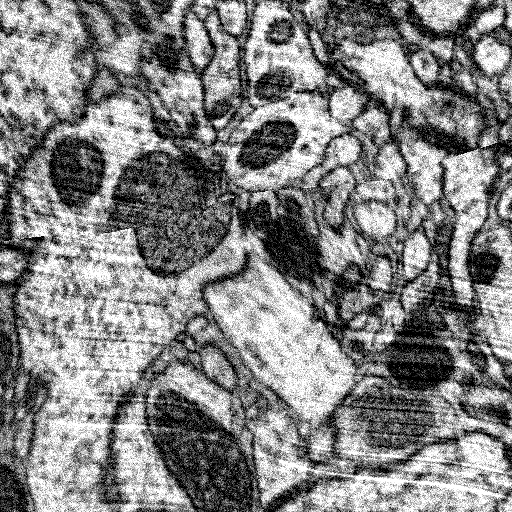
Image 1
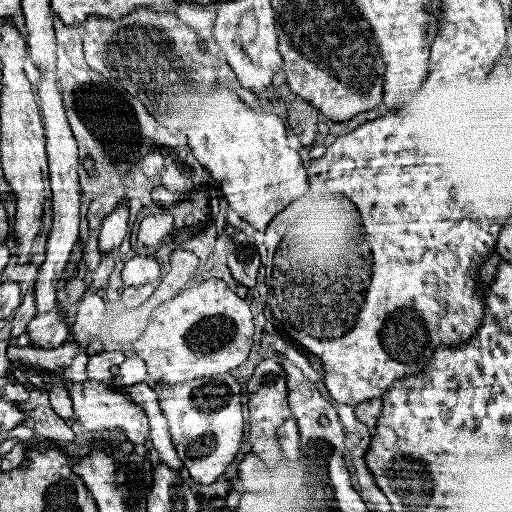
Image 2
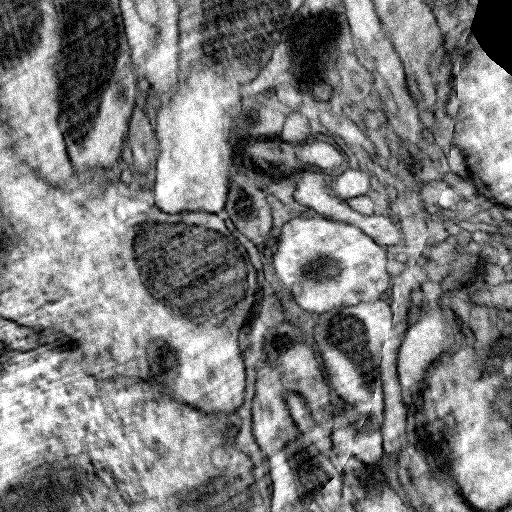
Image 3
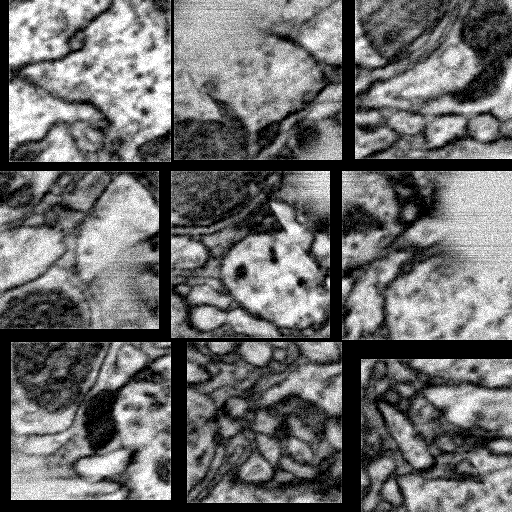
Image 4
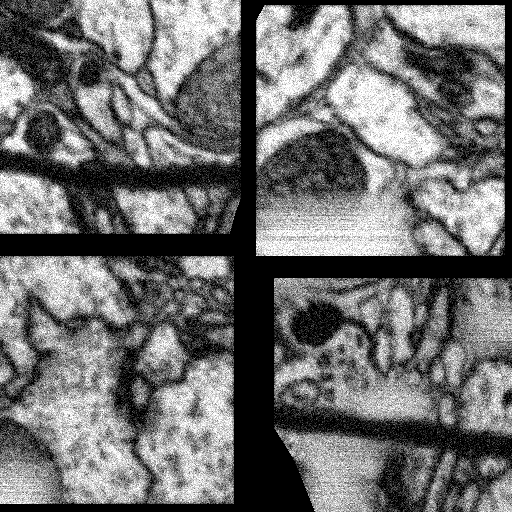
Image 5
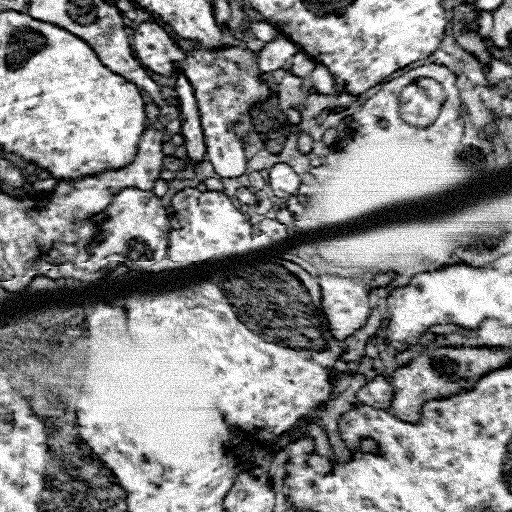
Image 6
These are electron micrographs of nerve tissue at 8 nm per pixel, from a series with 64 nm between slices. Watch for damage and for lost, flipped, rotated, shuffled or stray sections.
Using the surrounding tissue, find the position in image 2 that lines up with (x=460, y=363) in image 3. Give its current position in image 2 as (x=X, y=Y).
(x=92, y=439)

